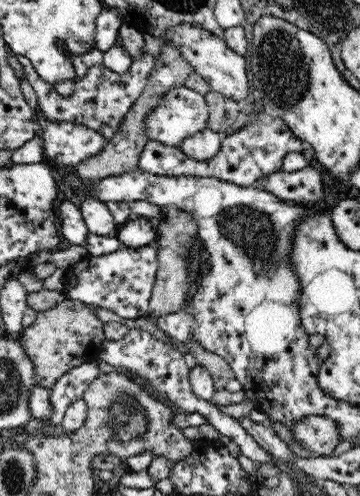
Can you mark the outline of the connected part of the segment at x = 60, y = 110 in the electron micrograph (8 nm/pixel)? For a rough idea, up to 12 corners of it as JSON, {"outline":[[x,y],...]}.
{"outline":[[145,52],[127,74],[97,64],[63,97],[16,55],[50,123],[117,132],[155,70]]}

